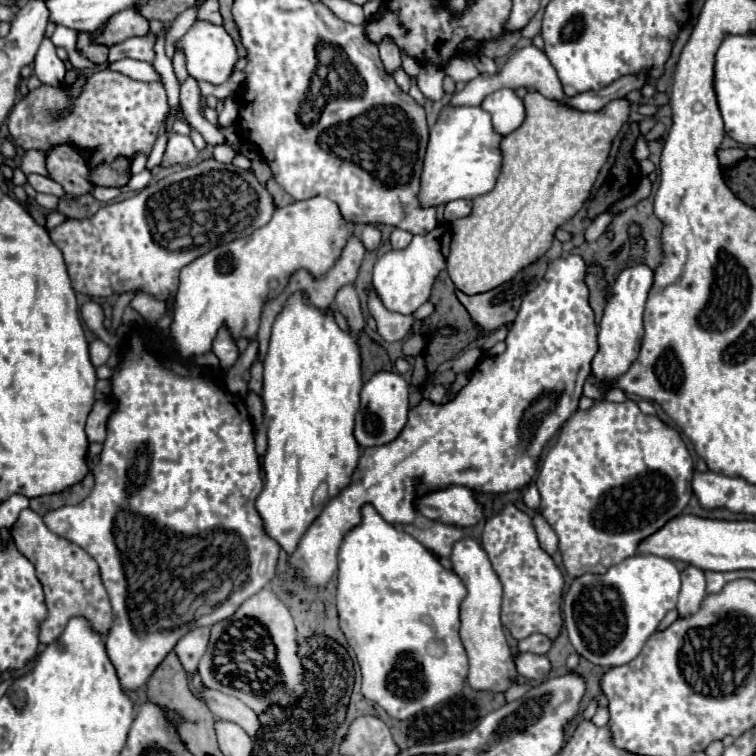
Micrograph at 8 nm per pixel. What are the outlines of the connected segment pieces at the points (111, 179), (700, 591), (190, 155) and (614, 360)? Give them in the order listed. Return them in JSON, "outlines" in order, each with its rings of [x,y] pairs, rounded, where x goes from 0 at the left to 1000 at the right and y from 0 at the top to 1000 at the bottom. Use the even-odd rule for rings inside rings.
{"outlines":[[[[156,209],[148,217],[127,220],[122,225],[119,238],[127,246],[164,246],[169,241],[169,235],[172,235],[169,222],[172,222],[172,212],[169,209]],[[151,225],[156,225],[156,228],[151,228]]],[[[907,749],[902,754],[902,778],[897,788],[897,810],[899,815],[918,812],[926,804],[929,791],[934,788],[934,759],[921,749]]],[[[228,177],[214,209],[214,222],[225,222],[225,220],[249,220],[251,214],[257,214],[262,206],[259,193],[254,190],[251,180],[241,180],[241,177]]],[[[852,349],[823,357],[812,381],[810,394],[799,407],[799,418],[791,434],[791,468],[783,476],[783,497],[788,505],[804,505],[804,500],[820,500],[820,495],[831,492],[831,484],[844,474],[849,437],[849,413],[857,394],[857,384],[862,381],[862,357]]]]}

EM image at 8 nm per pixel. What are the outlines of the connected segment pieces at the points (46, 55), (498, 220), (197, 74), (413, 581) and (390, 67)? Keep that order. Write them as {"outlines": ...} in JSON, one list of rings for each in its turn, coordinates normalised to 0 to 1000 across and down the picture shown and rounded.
{"outlines":[[[[58,53],[50,63],[48,79],[45,79],[45,98],[53,103],[56,111],[66,114],[82,114],[87,90],[82,79],[74,74],[74,63],[66,53]]],[[[698,122],[693,127],[693,143],[696,159],[690,161],[690,167],[667,180],[661,188],[664,222],[653,251],[624,265],[627,272],[619,288],[598,294],[593,360],[603,381],[616,389],[646,386],[680,368],[688,354],[720,339],[720,333],[730,323],[735,302],[757,291],[778,265],[794,222],[807,206],[810,188],[833,153],[833,135],[828,130],[815,130],[810,138],[799,140],[791,148],[767,148],[757,146],[757,140],[730,135],[714,122]]],[[[259,26],[257,34],[251,37],[251,42],[243,50],[238,50],[233,56],[233,61],[243,63],[249,98],[257,101],[262,108],[270,106],[278,111],[296,111],[307,101],[307,90],[315,79],[315,66],[312,66],[310,53],[304,50],[304,45],[294,34],[286,34],[278,29]]],[[[481,669],[479,672],[479,690],[476,696],[471,696],[466,704],[458,706],[452,722],[450,722],[450,733],[447,733],[447,743],[450,743],[450,754],[447,754],[447,786],[444,786],[444,802],[447,802],[447,820],[450,820],[450,833],[458,841],[463,857],[471,862],[471,873],[476,878],[476,889],[479,889],[479,918],[481,923],[497,929],[500,934],[505,934],[511,939],[511,944],[516,950],[524,952],[534,952],[545,944],[553,944],[561,937],[571,937],[593,923],[598,923],[598,918],[606,918],[614,907],[616,899],[616,889],[619,889],[619,870],[616,870],[616,860],[608,849],[606,841],[606,831],[608,831],[608,820],[606,820],[606,802],[614,794],[614,772],[608,770],[608,765],[603,762],[601,754],[587,751],[579,738],[563,728],[556,717],[550,717],[542,706],[532,704],[529,698],[511,693],[503,680],[497,680],[497,675],[492,669]]],[[[508,53],[508,56],[503,58],[503,79],[508,82],[508,90],[513,93],[513,98],[521,98],[521,95],[532,87],[529,66],[526,66],[524,58],[516,56],[516,53]]]]}

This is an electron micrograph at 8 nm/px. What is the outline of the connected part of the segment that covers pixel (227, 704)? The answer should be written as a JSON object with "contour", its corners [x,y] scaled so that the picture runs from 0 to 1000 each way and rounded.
{"contour":[[[272,913],[267,921],[286,950],[296,950],[299,955],[312,955],[333,976],[339,974],[339,966],[344,966],[347,955],[341,952],[341,947],[315,923],[294,918],[288,913]]]}

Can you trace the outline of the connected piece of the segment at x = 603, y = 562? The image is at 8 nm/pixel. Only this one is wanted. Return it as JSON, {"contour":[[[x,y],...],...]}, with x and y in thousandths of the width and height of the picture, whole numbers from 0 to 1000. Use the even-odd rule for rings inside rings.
{"contour":[[[794,529],[786,532],[780,542],[762,542],[743,563],[709,635],[717,656],[714,677],[738,706],[738,725],[751,759],[757,765],[772,757],[799,759],[810,746],[839,735],[849,712],[873,701],[886,685],[905,675],[915,656],[915,627],[915,603],[902,577],[870,550],[849,548],[841,532],[828,529],[812,534]]]}

